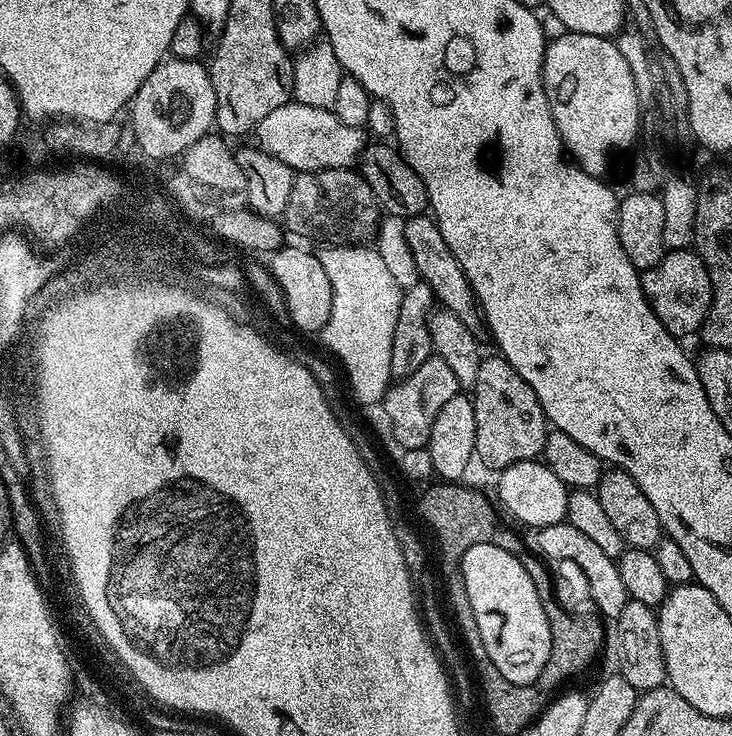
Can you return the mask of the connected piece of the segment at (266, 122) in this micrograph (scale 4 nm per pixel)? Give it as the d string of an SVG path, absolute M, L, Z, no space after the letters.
M297 102L278 106L258 122L254 133L255 147L278 158L293 173L321 172L331 168L352 168L366 147L366 132L342 122L332 108L315 108Z

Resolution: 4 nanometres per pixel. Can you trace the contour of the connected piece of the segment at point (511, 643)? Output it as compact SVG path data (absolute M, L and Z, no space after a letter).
M470 546L460 560L458 576L465 582L478 633L491 662L511 684L535 683L550 658L552 635L538 590L526 574L520 556L499 546Z

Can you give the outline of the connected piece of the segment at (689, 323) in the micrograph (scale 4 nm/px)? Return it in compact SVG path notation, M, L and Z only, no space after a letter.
M692 248L665 251L653 268L643 269L640 285L654 314L658 314L662 326L671 336L685 338L691 332L699 333L703 329L712 301L712 283L702 258Z

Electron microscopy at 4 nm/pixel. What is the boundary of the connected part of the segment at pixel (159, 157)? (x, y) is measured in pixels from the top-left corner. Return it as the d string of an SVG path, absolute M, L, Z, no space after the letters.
M165 59L142 82L130 105L130 122L137 135L138 146L146 150L150 160L171 162L194 146L198 138L209 135L216 123L214 86L207 67L199 59Z

